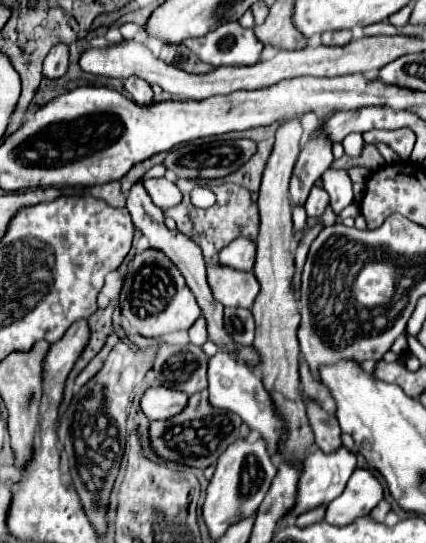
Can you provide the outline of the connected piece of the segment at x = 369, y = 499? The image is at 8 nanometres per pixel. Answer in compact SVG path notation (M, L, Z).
M355 469L341 497L327 507L325 519L331 525L347 525L357 517L365 517L383 499L383 485L369 469Z

